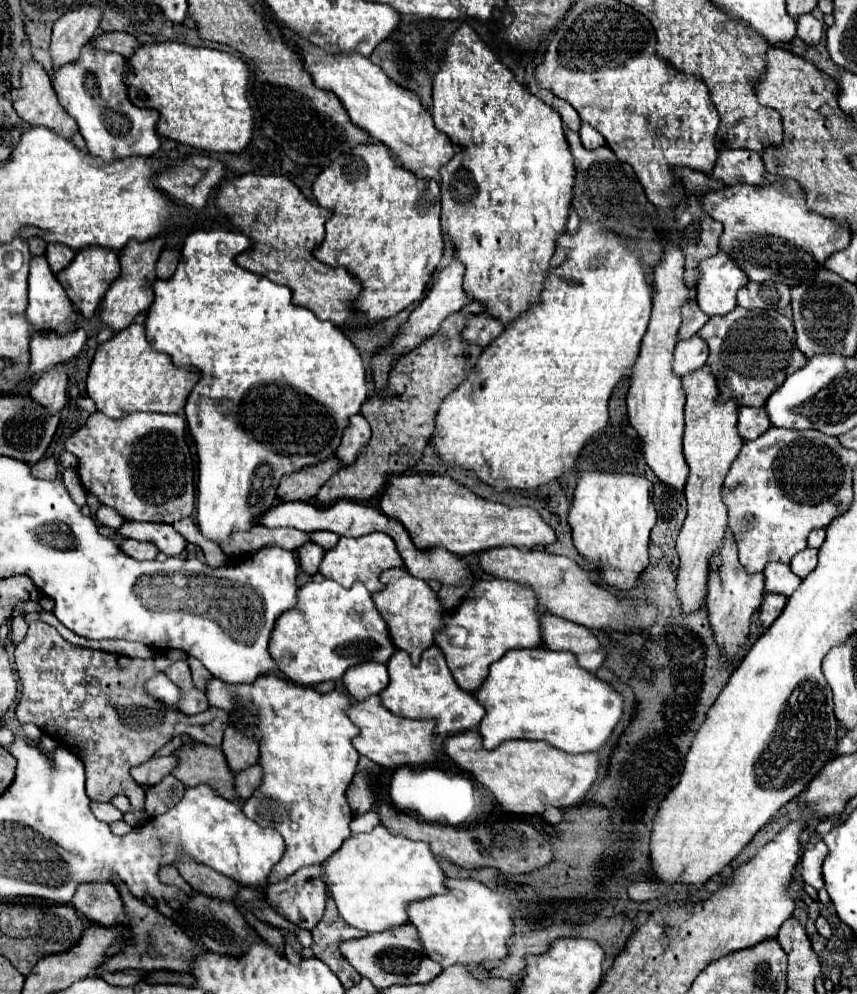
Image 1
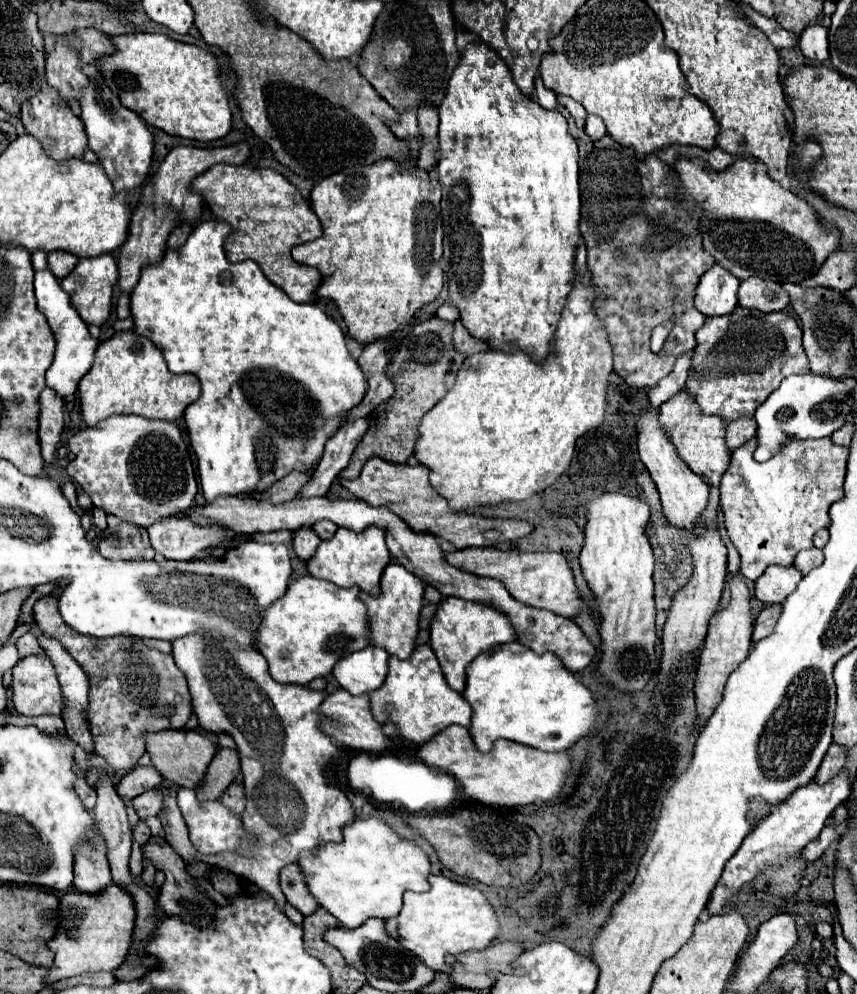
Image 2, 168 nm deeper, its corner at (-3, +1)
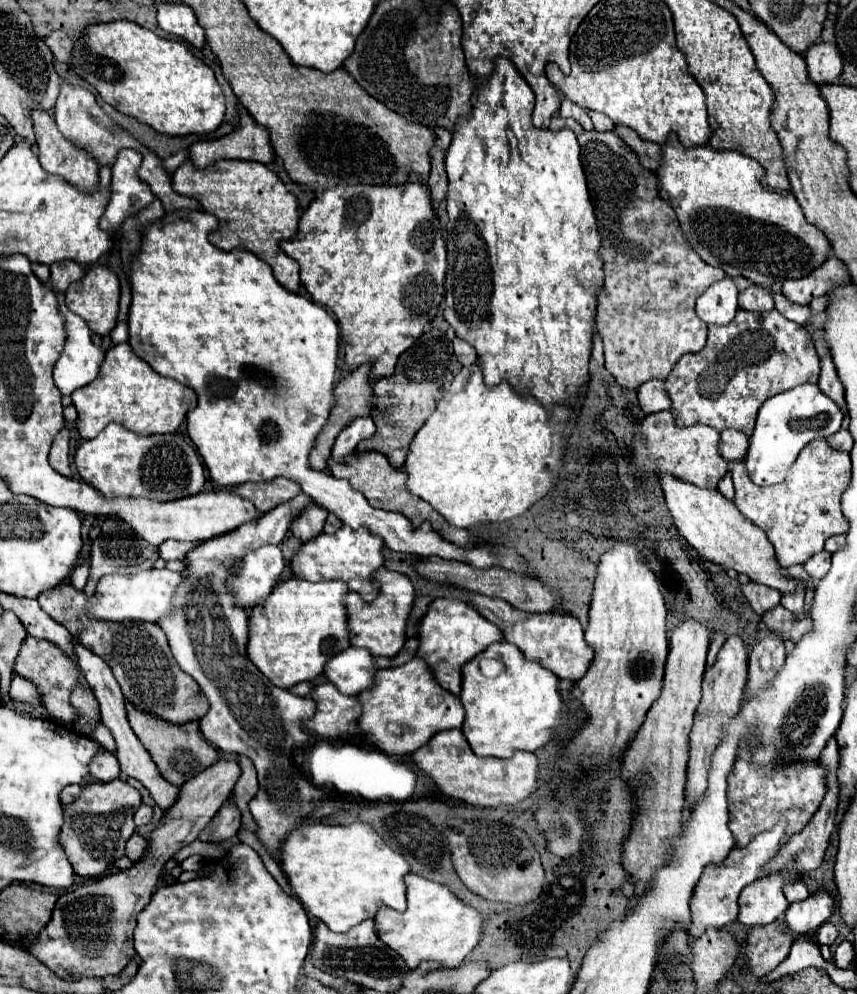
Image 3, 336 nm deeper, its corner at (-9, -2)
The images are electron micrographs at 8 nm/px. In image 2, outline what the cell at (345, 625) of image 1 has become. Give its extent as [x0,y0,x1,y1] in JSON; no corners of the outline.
[256,575,370,685]

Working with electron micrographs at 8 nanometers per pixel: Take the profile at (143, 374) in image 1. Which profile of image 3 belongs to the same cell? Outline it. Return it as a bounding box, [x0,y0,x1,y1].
[72,342,196,440]

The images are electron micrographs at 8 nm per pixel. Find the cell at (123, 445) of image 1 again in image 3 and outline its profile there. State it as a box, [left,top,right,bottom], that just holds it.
[74,424,206,500]

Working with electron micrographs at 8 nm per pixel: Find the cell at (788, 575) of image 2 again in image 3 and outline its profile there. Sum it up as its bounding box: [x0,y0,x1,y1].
[780,586,804,614]

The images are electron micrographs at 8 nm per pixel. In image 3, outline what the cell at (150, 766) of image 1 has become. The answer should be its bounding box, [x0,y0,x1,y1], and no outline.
[58,780,140,876]

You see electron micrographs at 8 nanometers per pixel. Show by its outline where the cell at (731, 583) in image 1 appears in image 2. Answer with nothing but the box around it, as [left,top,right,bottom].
[696,575,754,727]

